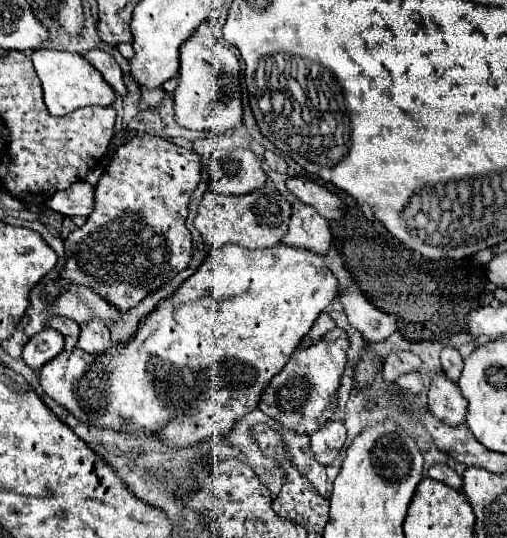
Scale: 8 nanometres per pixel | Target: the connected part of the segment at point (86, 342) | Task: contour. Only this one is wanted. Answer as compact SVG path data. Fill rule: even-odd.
M88 321L88 325L80 325L78 347L88 353L104 353L110 345L110 333L104 321Z

